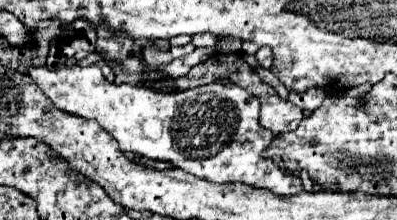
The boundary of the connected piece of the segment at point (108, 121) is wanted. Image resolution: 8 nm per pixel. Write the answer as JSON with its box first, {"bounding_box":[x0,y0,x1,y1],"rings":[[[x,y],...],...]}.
{"bounding_box":[27,65,303,195],"rings":[[[47,65],[29,67],[27,75],[43,89],[43,93],[53,101],[53,105],[65,113],[93,119],[97,121],[107,133],[111,133],[121,151],[133,151],[157,161],[169,161],[173,167],[179,167],[195,177],[215,183],[245,183],[259,189],[269,189],[277,195],[297,195],[303,191],[301,179],[297,175],[283,173],[271,159],[263,157],[263,151],[273,141],[273,133],[259,125],[259,101],[249,91],[231,85],[227,87],[221,81],[213,81],[209,85],[201,85],[187,91],[177,93],[161,93],[147,87],[133,87],[133,85],[117,85],[105,81],[101,69],[97,65],[89,67],[67,67],[59,65],[49,69]]]}

